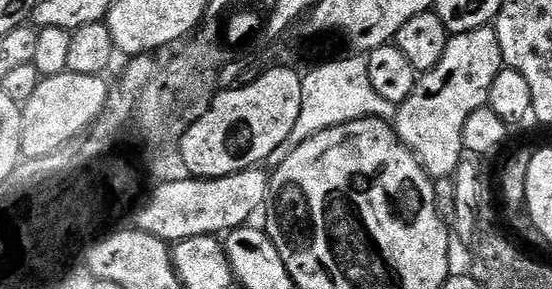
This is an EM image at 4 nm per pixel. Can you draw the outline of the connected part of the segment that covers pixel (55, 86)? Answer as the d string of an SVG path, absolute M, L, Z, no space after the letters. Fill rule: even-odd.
M69 70L41 78L34 95L22 105L21 152L29 159L46 157L72 139L83 136L108 106L110 86L106 80L98 75L85 77Z

